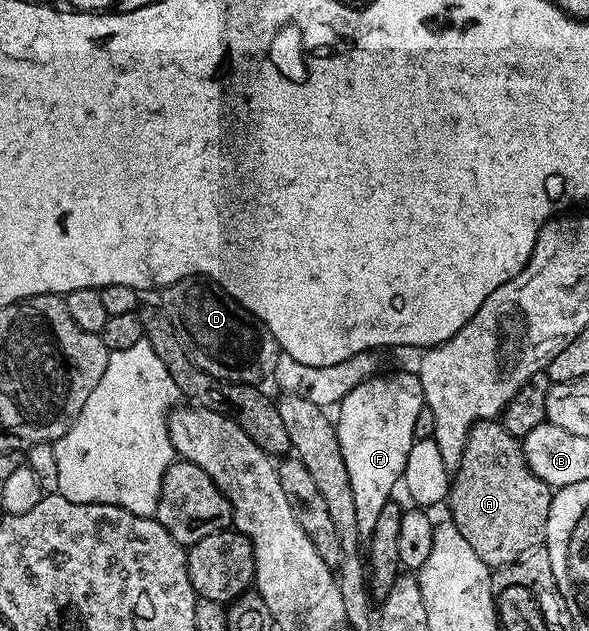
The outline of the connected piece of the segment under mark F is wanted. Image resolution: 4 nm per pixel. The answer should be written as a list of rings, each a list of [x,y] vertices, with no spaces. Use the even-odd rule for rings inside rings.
[[[399,370],[396,374],[380,372],[375,377],[357,384],[345,400],[341,400],[337,407],[337,417],[334,419],[337,432],[337,444],[341,444],[341,456],[345,456],[345,469],[349,472],[349,484],[353,488],[353,504],[357,507],[360,535],[370,536],[381,508],[392,501],[391,494],[400,485],[405,472],[405,460],[409,456],[409,448],[415,443],[415,425],[417,415],[425,408],[423,389],[418,373]]]

